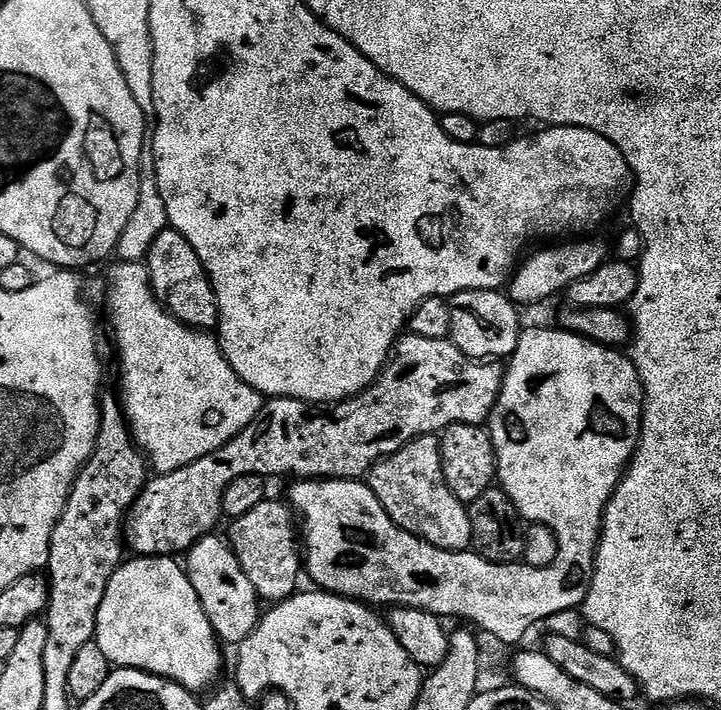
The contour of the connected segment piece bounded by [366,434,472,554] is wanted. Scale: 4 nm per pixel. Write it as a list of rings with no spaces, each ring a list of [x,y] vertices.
[[[439,435],[420,436],[393,456],[379,460],[366,477],[372,493],[382,502],[386,514],[402,530],[414,534],[425,544],[453,554],[468,552],[472,546],[468,510],[446,486],[442,470]]]

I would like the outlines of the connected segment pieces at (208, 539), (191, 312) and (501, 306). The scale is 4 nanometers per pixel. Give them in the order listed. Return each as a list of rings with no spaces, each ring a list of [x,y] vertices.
[[[216,535],[203,536],[195,546],[188,549],[186,571],[194,586],[194,594],[198,594],[202,610],[206,610],[206,618],[210,618],[210,626],[216,631],[217,637],[225,645],[239,646],[246,638],[250,638],[250,634],[258,626],[262,615],[262,601],[256,595],[254,586],[250,586],[250,578],[246,578],[227,539],[223,535]]]
[[[171,226],[162,230],[150,246],[146,267],[154,294],[170,315],[191,328],[212,330],[219,325],[220,307],[212,279],[208,277],[198,254],[194,254],[194,246],[190,246],[182,234],[178,234]]]
[[[470,290],[448,300],[452,343],[471,360],[500,362],[512,356],[522,331],[517,305],[503,291]]]

